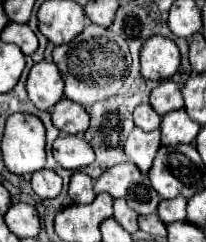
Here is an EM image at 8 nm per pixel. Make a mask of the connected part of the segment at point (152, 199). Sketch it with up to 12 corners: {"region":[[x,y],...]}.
{"region":[[134,163],[114,165],[94,191],[126,199],[138,215],[156,213],[160,197]]}

